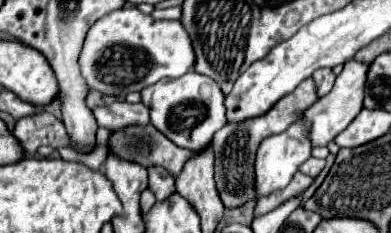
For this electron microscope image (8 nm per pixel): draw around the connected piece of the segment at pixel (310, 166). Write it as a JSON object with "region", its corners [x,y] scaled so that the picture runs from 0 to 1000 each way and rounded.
{"region":[[[788,678],[788,687],[767,712],[767,738],[777,738],[777,747],[788,747],[788,755],[808,764],[808,755],[824,738],[824,721],[829,721],[829,687],[813,687],[813,678]]]}

